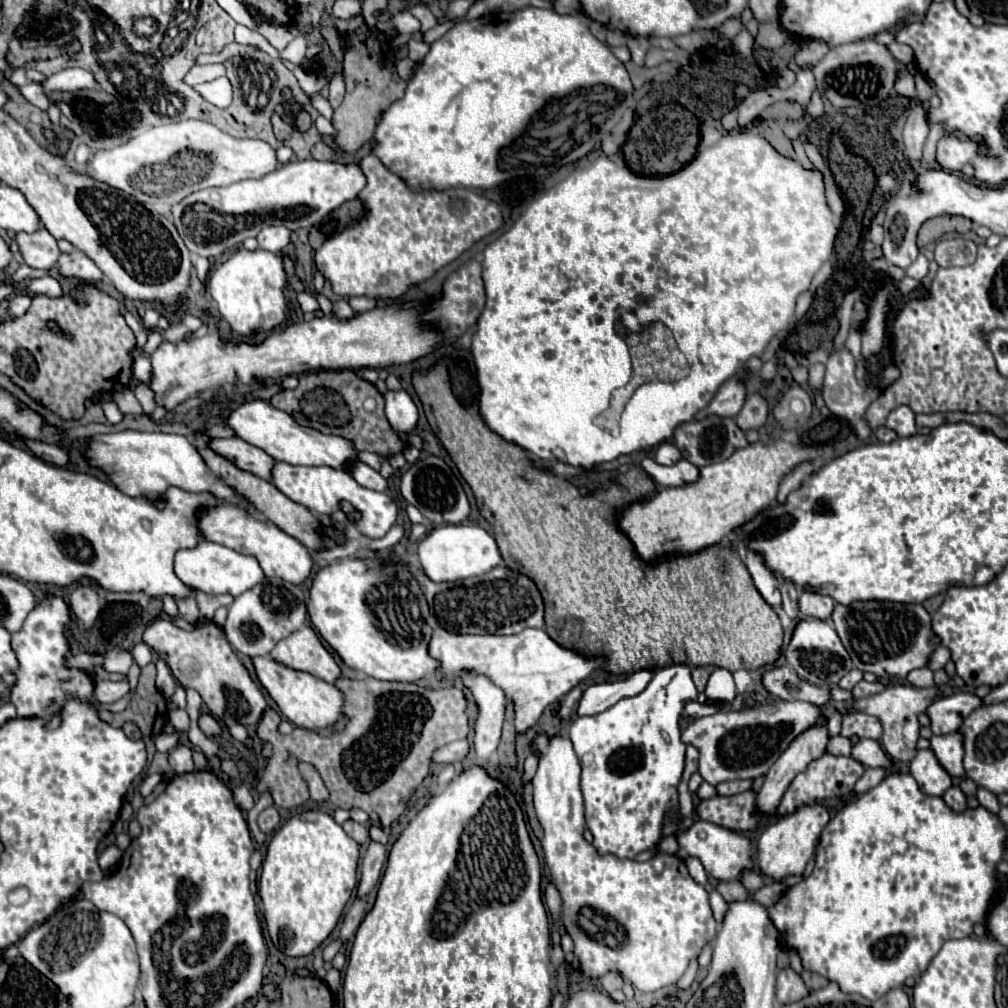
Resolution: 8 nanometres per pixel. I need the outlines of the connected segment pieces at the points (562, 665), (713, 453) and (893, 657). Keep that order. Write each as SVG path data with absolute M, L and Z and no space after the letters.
M438 626L428 644L428 652L440 662L438 676L458 678L462 670L476 670L486 674L496 686L500 686L510 704L514 704L514 724L518 732L530 728L542 714L542 710L554 704L560 696L568 694L576 684L588 678L596 668L606 662L606 656L584 656L576 650L562 648L544 630L526 628L514 636L474 636L474 634L452 634Z
M710 414L702 420L690 420L682 426L678 426L674 432L674 442L680 448L682 456L686 460L690 460L692 464L696 464L698 468L714 464L714 462L722 462L722 460L730 458L730 454L734 454L736 450L748 446L744 432L738 428L734 418L722 418L716 414Z
M870 600L842 606L836 602L832 610L832 624L854 666L862 672L872 672L878 678L904 680L910 670L926 666L932 648L938 644L928 642L932 636L930 614L922 608L922 604Z

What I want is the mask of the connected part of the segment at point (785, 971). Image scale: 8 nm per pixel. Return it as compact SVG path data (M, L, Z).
M790 966L778 970L778 982L776 982L776 998L780 1004L800 1000L808 994L806 984L802 982L800 974L796 974Z

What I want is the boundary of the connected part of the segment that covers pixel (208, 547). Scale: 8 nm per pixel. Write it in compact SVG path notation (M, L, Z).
M208 540L198 542L198 546L194 546L194 548L178 550L176 560L174 560L174 570L176 570L176 576L192 592L204 592L204 594L212 594L212 596L220 596L220 594L238 596L238 594L246 592L248 588L256 586L258 582L262 582L262 578L264 578L264 572L258 566L256 558L242 556L228 546L214 544Z

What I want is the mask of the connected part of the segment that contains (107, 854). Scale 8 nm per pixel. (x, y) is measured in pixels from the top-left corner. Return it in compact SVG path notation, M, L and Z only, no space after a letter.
M116 845L108 846L98 857L98 864L103 871L117 865L122 857L122 851Z

